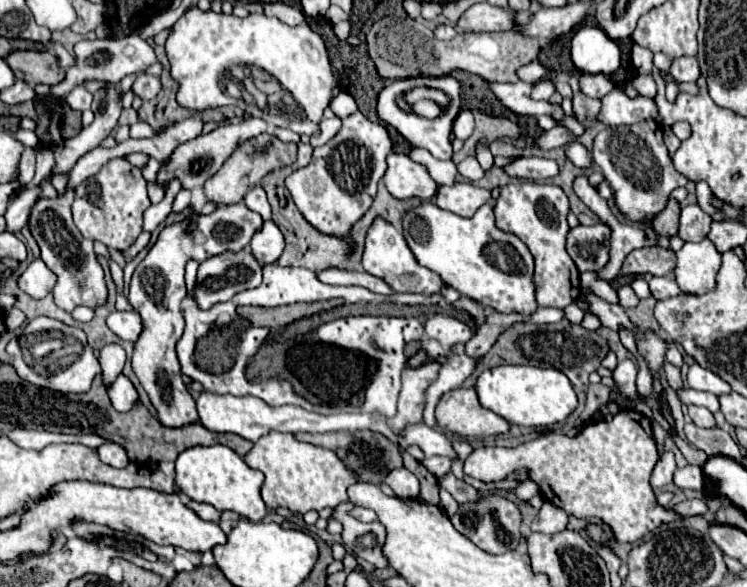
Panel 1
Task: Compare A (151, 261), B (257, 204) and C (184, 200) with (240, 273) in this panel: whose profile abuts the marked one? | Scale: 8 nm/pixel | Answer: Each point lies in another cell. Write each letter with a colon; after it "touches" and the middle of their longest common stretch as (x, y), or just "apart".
A: touches (223, 252)
B: apart
C: apart

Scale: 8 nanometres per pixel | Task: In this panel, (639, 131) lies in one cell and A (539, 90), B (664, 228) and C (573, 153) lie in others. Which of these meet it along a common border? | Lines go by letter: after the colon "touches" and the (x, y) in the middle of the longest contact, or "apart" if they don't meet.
A: apart
B: touches (661, 211)
C: touches (590, 155)

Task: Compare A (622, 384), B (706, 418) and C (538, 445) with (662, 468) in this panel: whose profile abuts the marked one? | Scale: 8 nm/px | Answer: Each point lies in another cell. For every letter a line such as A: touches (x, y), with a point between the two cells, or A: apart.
A: apart
B: apart
C: touches (651, 474)

